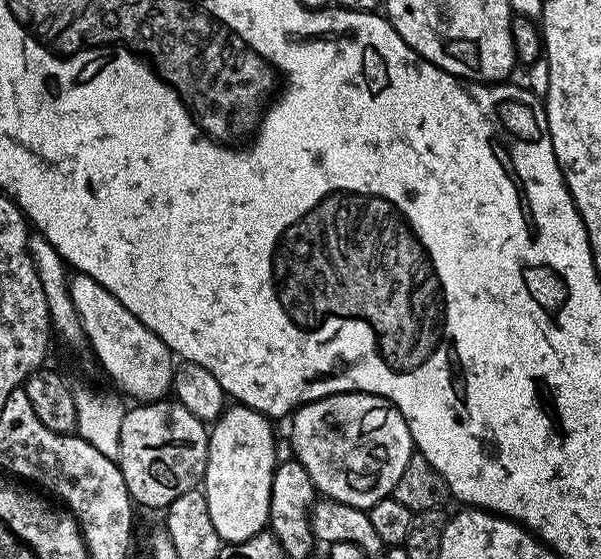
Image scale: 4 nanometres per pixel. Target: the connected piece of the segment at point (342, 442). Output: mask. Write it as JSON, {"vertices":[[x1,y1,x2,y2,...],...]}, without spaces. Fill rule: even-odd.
{"vertices":[[340,392,302,404,292,413,292,455,311,474,314,489,324,499,364,508,390,499,407,462,415,455,403,414,382,396]]}

